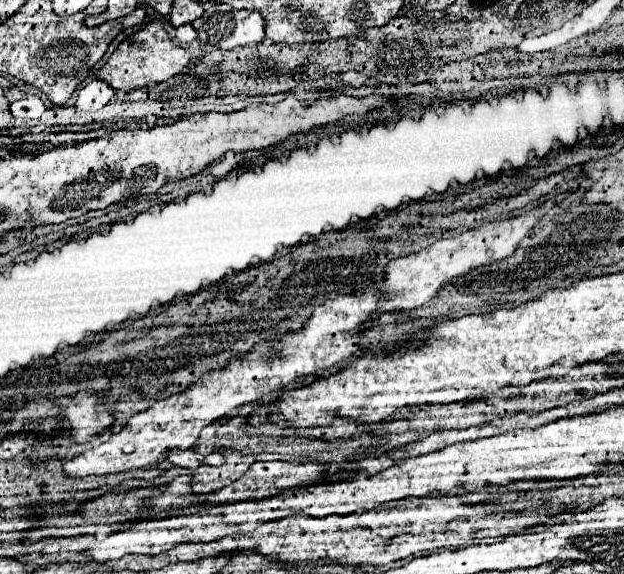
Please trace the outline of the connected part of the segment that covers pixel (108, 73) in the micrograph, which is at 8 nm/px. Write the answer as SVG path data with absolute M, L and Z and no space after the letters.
M151 21L145 29L133 33L117 47L109 61L97 71L97 77L117 91L135 91L151 83L163 83L169 77L181 73L187 67L189 57L191 57L189 49L177 47L171 41L169 33L163 29L161 21Z

